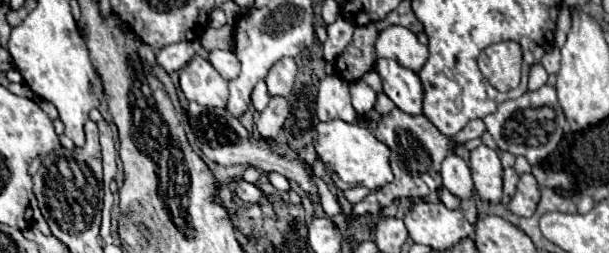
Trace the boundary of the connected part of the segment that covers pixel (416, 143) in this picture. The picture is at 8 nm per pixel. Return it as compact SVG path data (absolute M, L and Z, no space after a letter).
M397 107L393 111L389 111L387 115L383 115L383 119L375 131L375 137L379 141L383 141L385 145L389 145L389 149L391 149L391 167L393 167L395 181L387 185L389 195L383 195L383 193L381 193L381 197L369 195L363 201L359 201L353 207L351 219L361 217L361 215L379 215L381 209L391 203L391 199L399 199L399 197L425 199L425 197L433 195L441 187L441 161L445 157L453 155L457 149L455 139L443 135L423 113L409 115Z

